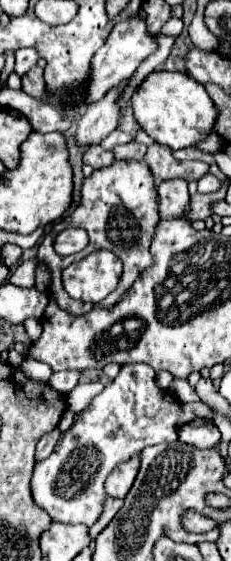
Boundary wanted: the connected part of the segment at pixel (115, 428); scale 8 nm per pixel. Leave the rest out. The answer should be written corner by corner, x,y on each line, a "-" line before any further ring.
127,364
127,366
121,368
119,376
111,382
111,386
105,386
91,400
91,404
85,410
75,414
73,426
65,434
61,434
53,454
49,458
45,458
43,462
37,462
35,472
33,472
33,480
31,480
33,500
55,522
93,526
99,520
99,516
103,514
103,506
105,506
105,500
107,500
105,478
115,470
115,466
121,464
121,462
127,462
133,456
139,456
145,446
159,444
159,442
175,442
177,440
177,430
183,424
193,422
197,418
213,420
213,410
201,400
183,404
177,398
173,398
171,392
161,390
155,384
155,372
153,372
151,366

